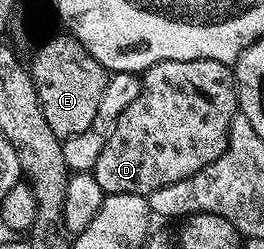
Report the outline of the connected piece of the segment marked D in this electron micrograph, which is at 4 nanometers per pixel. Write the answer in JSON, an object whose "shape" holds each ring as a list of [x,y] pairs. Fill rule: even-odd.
{"shape":[[[210,59],[163,61],[147,68],[140,76],[140,81],[141,88],[135,97],[135,101],[131,101],[131,105],[127,105],[127,109],[123,109],[123,113],[117,118],[117,124],[113,126],[113,130],[109,132],[107,141],[103,145],[103,153],[99,153],[99,161],[95,161],[93,166],[92,173],[95,181],[99,181],[99,189],[103,189],[106,195],[143,195],[147,197],[155,189],[171,185],[175,181],[183,181],[187,177],[199,173],[199,169],[211,165],[211,161],[215,161],[215,157],[219,157],[223,153],[223,149],[227,149],[231,121],[239,113],[237,82],[233,79],[233,67],[227,63],[211,61]]]}

